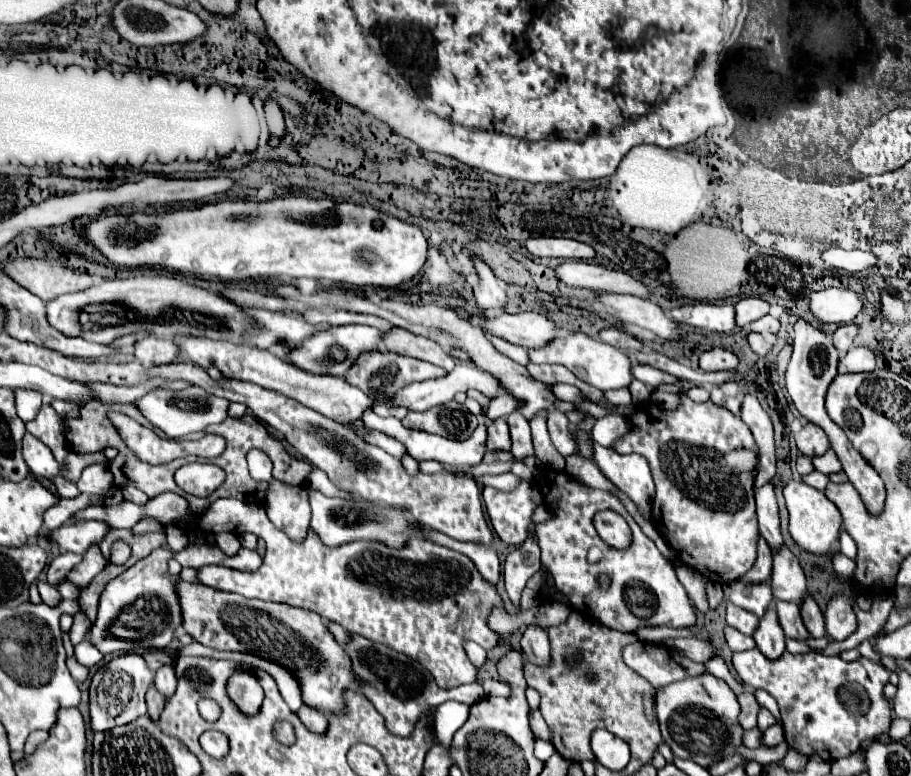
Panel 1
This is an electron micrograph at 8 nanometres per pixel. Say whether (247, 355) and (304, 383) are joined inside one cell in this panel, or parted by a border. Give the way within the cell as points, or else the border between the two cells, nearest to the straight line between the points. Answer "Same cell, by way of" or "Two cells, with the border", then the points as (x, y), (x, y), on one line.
Same cell, by way of (275, 370)

